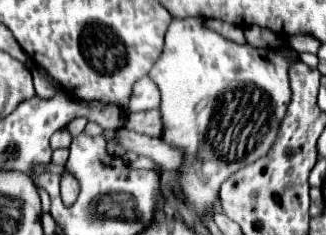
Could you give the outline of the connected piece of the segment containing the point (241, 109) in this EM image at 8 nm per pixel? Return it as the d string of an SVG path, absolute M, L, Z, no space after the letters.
M205 17L173 19L165 35L165 49L149 73L161 91L159 109L163 119L163 139L187 153L187 161L181 167L181 193L199 217L203 217L207 207L215 203L221 183L229 175L263 157L271 149L291 99L289 67L297 61L287 61L275 49L237 45L235 41L209 29L205 23Z

